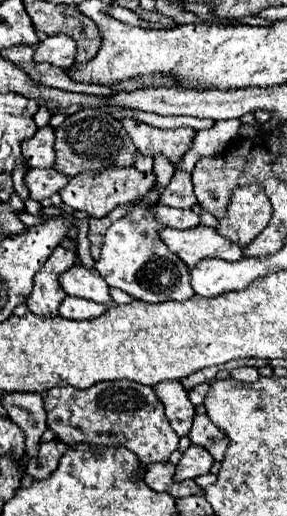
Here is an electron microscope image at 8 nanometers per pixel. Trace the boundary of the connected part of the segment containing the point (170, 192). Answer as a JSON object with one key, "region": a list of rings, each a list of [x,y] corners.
{"region":[[[176,168],[174,176],[172,176],[170,184],[166,186],[166,190],[162,192],[158,204],[172,206],[172,208],[192,208],[196,204],[196,196],[194,196],[194,188],[190,182],[190,172]]]}

